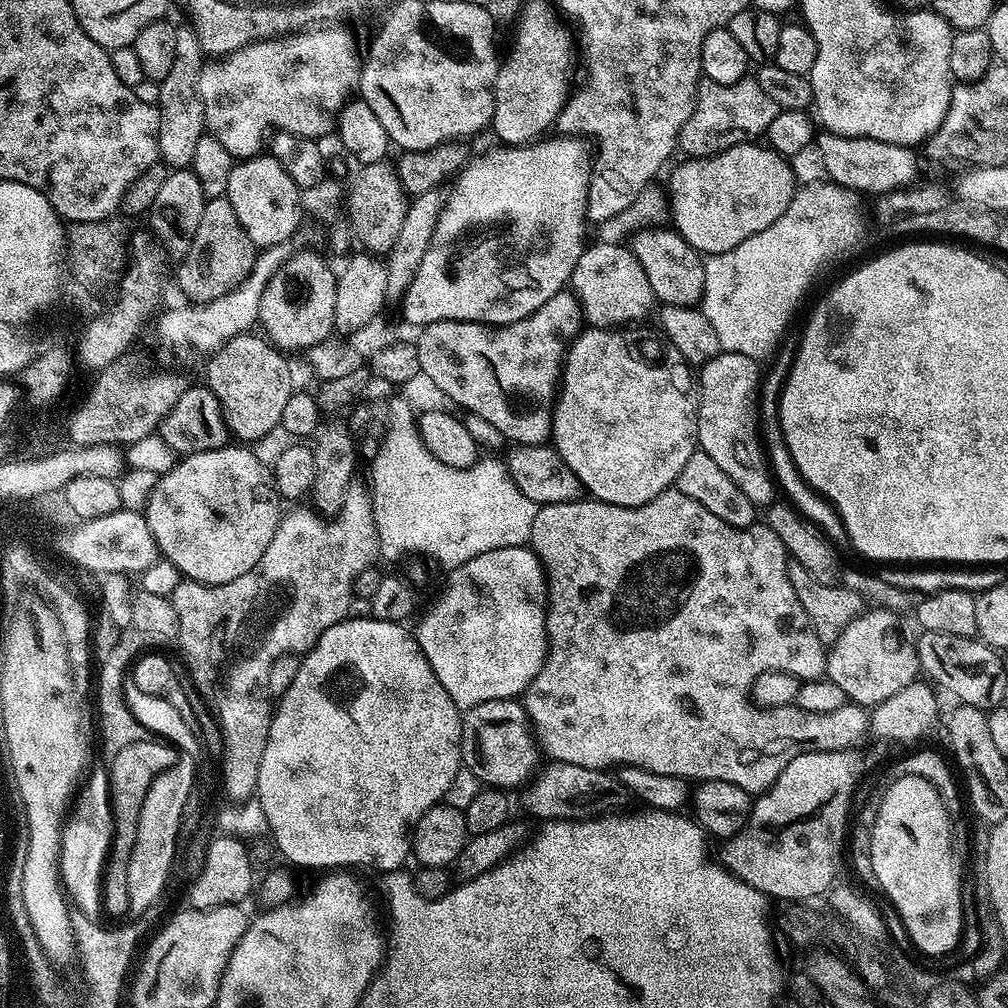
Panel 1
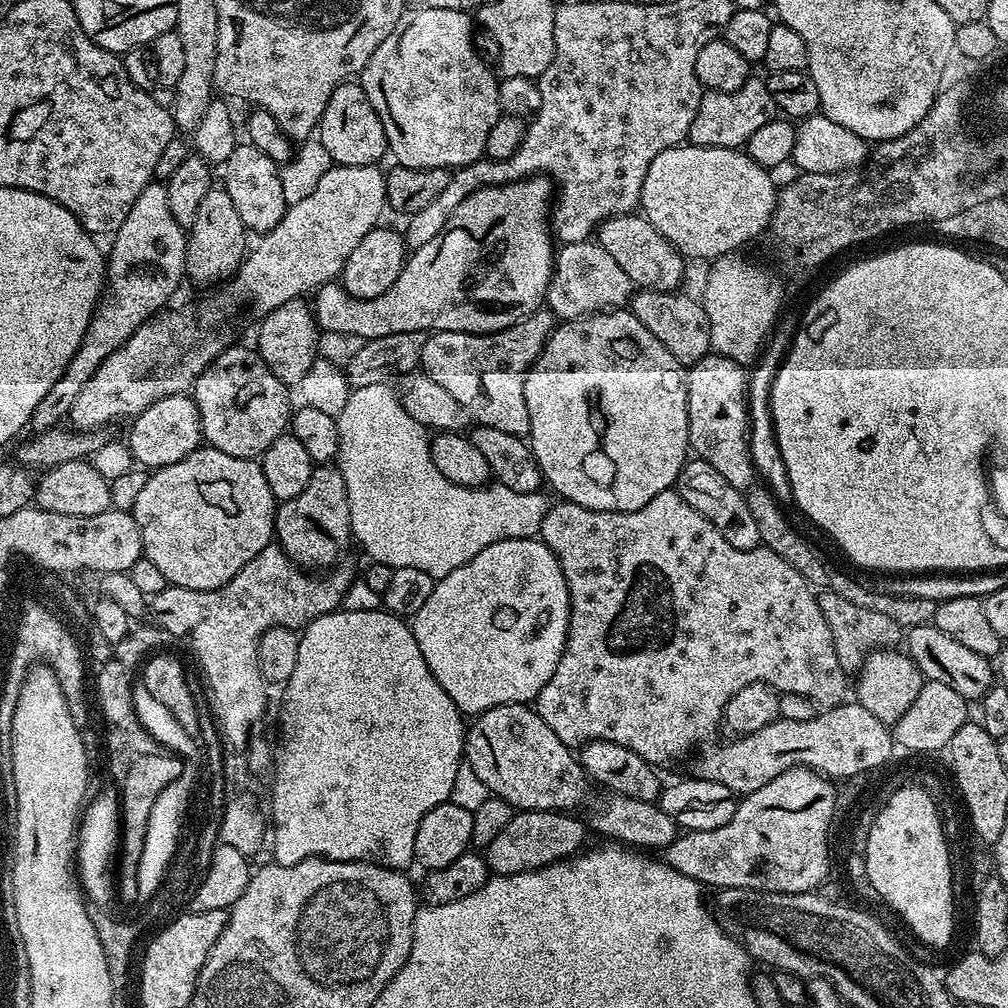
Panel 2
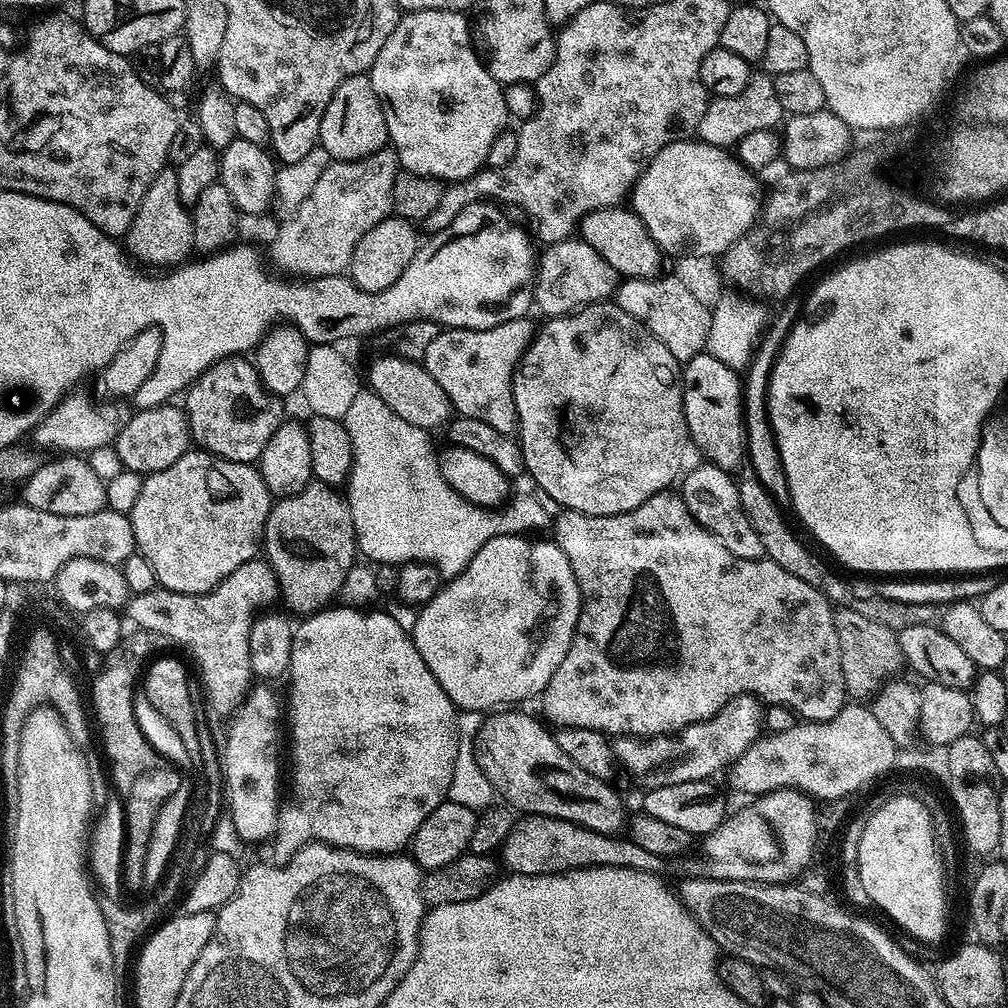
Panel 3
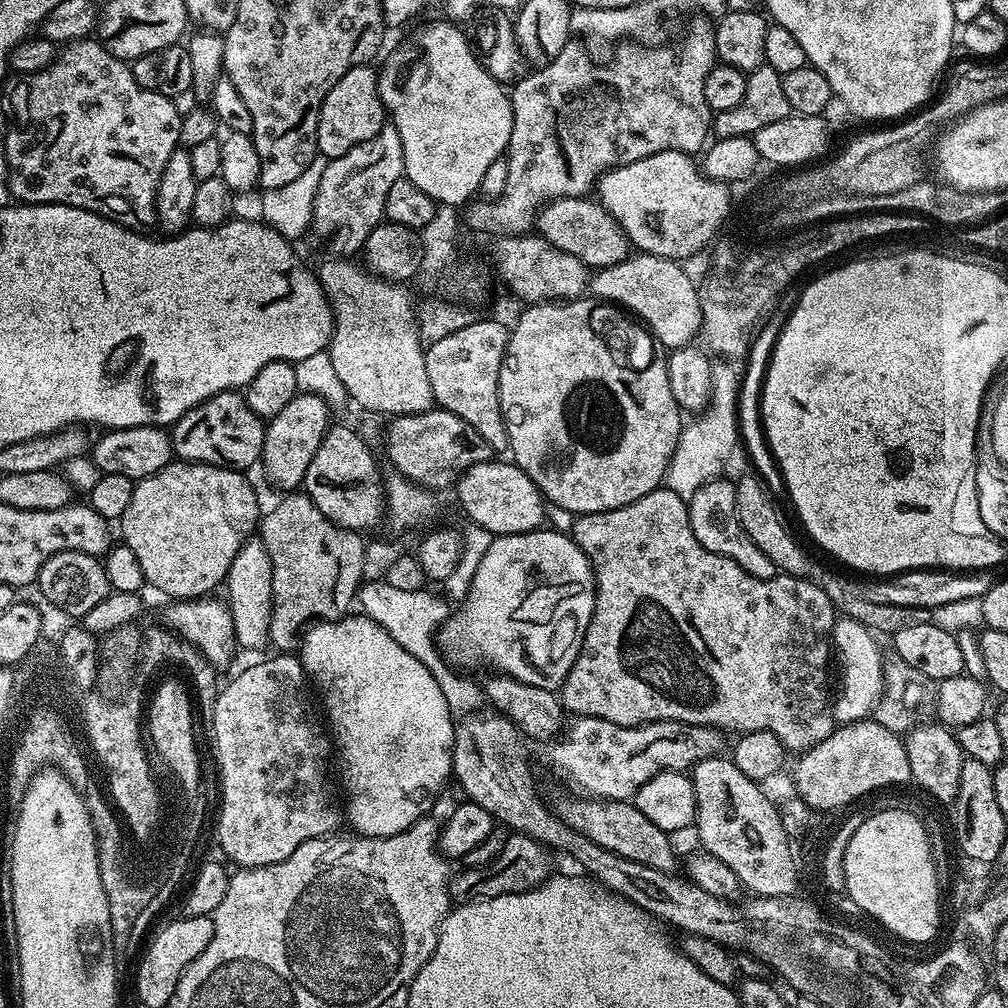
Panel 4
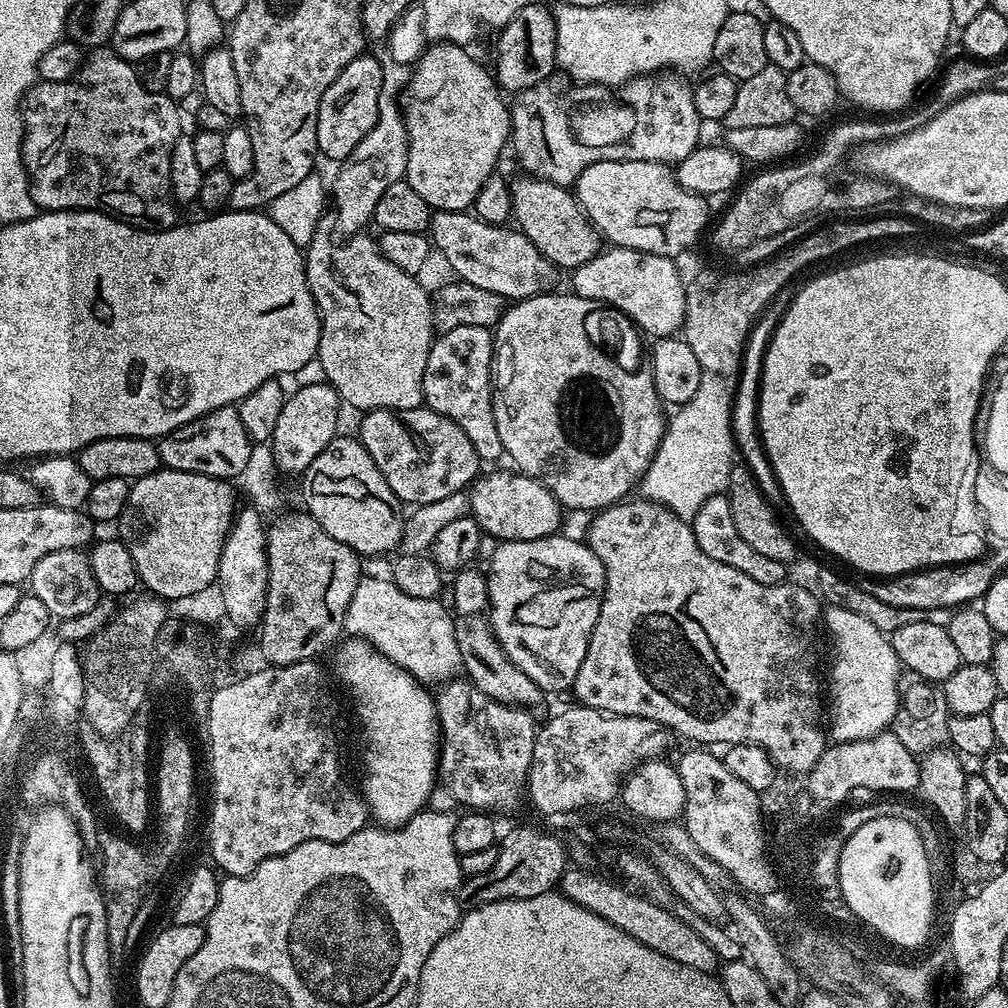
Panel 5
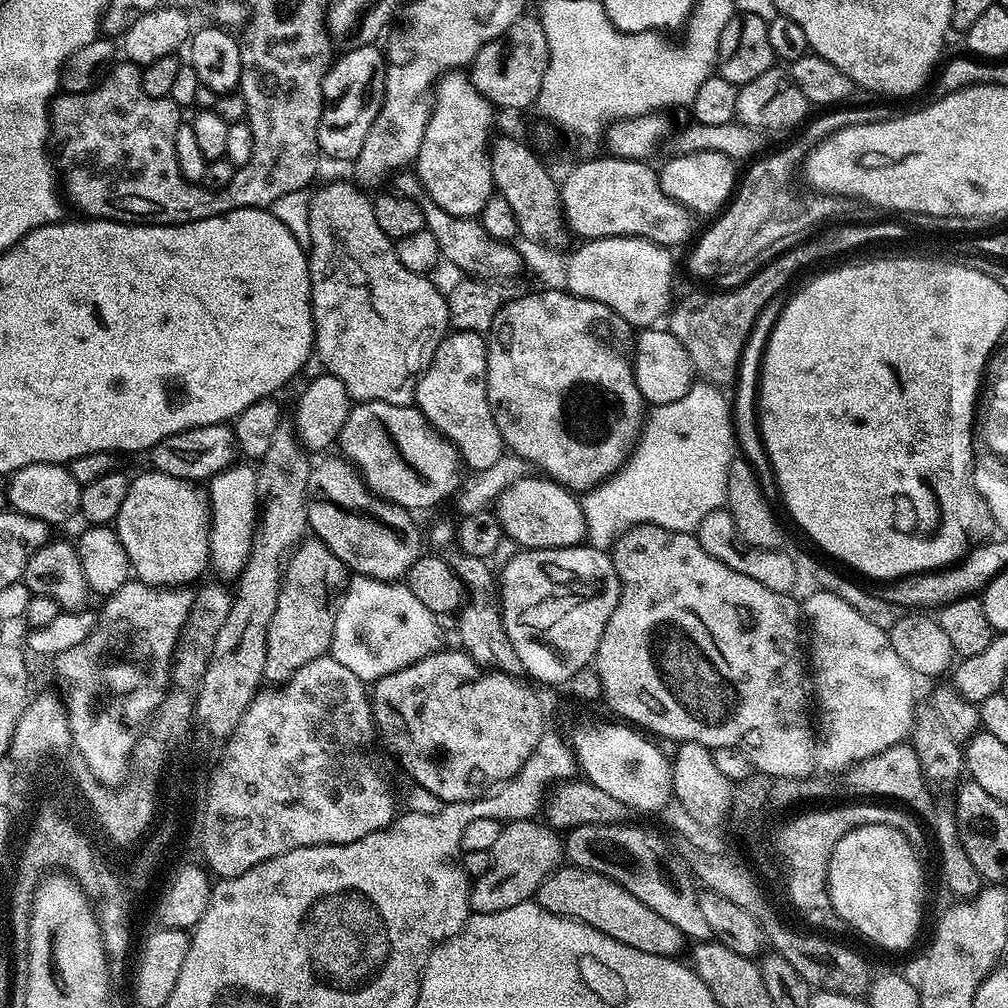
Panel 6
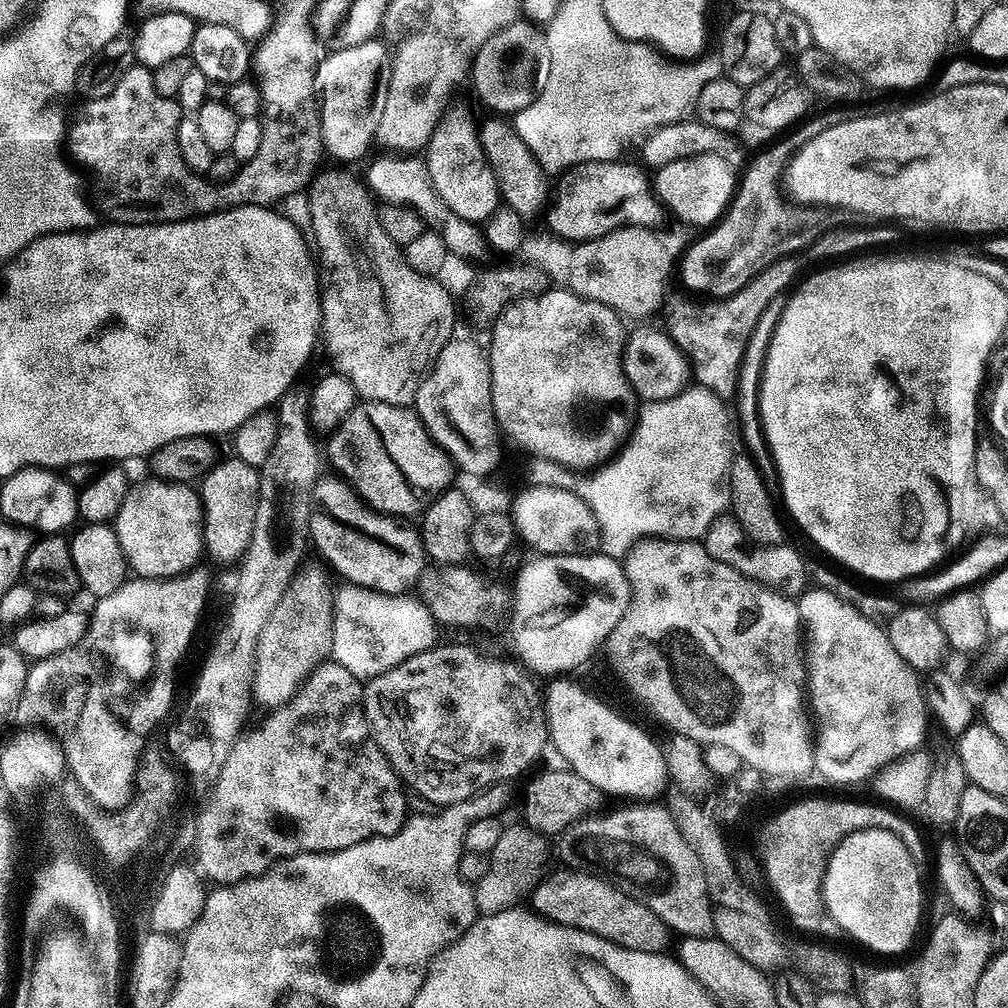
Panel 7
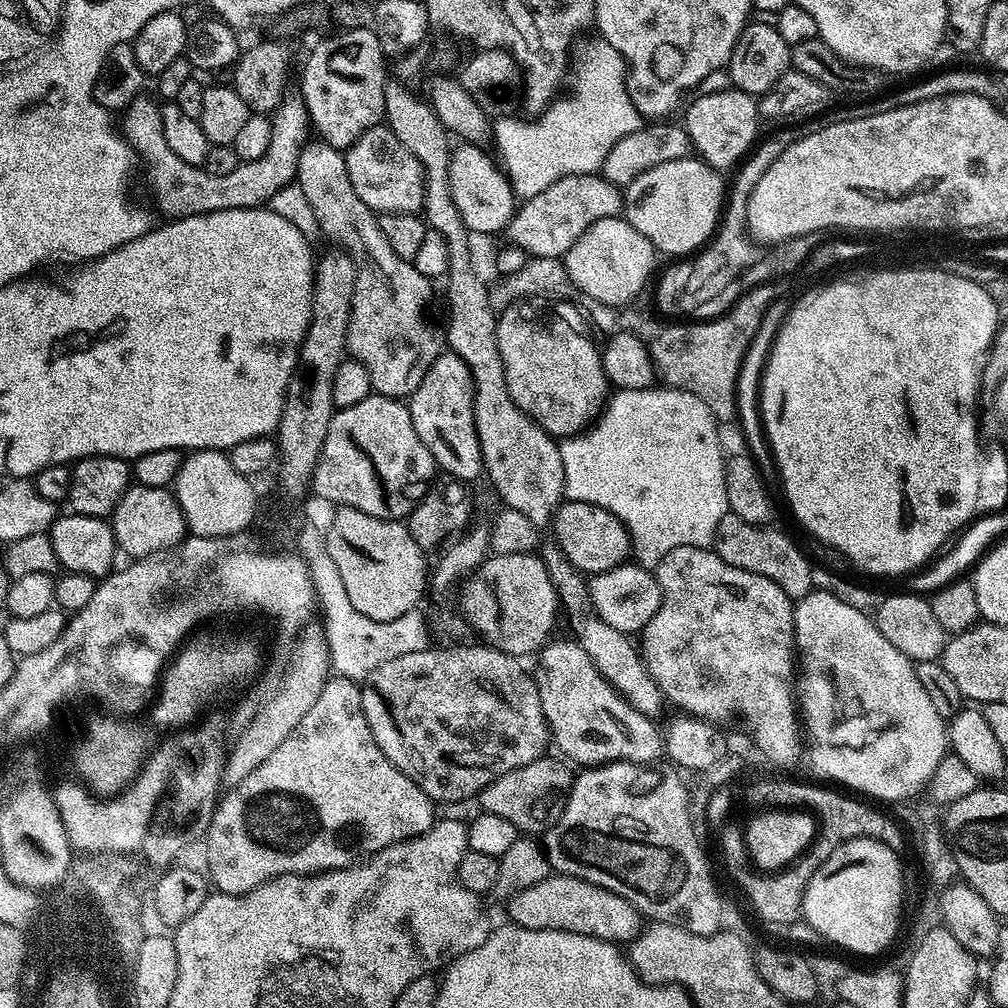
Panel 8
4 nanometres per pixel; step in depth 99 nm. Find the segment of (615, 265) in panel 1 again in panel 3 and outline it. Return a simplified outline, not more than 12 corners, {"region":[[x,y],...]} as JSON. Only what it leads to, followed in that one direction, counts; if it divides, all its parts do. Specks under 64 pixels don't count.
{"region":[[581,238],[549,244],[534,268],[545,317],[607,301],[617,272]]}

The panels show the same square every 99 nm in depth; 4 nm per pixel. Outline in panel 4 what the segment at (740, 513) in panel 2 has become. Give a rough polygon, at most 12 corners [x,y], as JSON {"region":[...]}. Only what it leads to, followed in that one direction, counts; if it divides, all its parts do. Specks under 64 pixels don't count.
{"region":[[731,479],[706,482],[687,501],[706,550],[769,580],[774,562],[738,522]]}

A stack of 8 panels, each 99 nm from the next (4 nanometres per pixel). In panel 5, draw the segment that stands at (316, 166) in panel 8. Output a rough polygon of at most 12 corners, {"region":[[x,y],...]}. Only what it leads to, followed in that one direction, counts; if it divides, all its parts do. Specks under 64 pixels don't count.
{"region":[[325,214],[304,269],[327,383],[424,404],[433,297]]}

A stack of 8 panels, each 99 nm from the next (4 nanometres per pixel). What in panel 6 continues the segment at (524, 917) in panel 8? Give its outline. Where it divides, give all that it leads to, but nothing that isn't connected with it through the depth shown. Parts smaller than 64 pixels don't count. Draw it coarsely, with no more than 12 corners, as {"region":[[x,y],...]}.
{"region":[[562,866],[539,888],[550,913],[646,954],[688,946],[678,926],[612,879]]}

